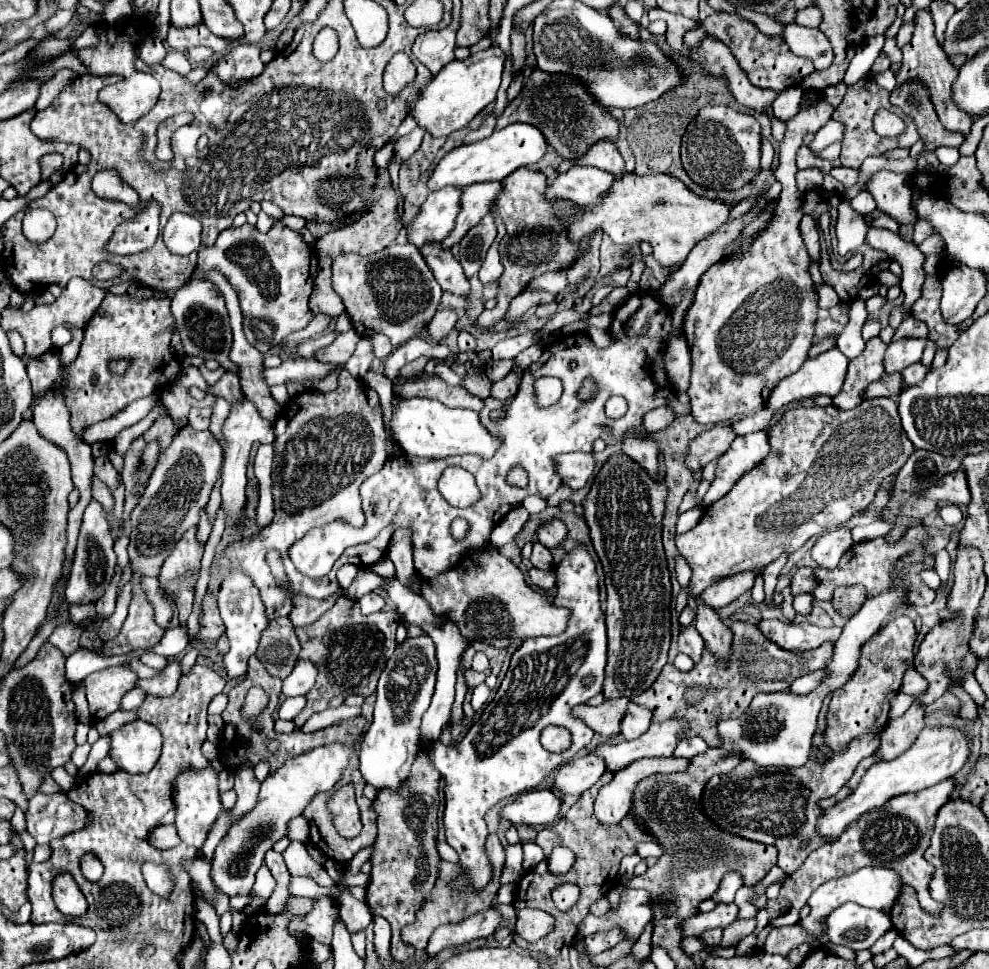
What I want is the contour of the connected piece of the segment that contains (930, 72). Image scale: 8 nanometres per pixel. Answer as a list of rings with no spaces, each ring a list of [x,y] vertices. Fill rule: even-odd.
[[[929,8],[925,10],[917,10],[915,14],[915,30],[913,30],[913,38],[909,44],[905,44],[901,48],[903,55],[903,66],[897,74],[897,84],[905,84],[909,80],[919,80],[931,94],[931,102],[935,106],[935,112],[941,120],[941,124],[949,130],[961,130],[961,134],[969,134],[973,120],[969,118],[969,114],[965,114],[963,110],[957,110],[957,106],[953,106],[953,100],[949,98],[949,88],[953,84],[953,78],[957,78],[957,68],[951,66],[951,62],[945,58],[945,54],[941,54],[939,42],[933,34],[933,18]]]

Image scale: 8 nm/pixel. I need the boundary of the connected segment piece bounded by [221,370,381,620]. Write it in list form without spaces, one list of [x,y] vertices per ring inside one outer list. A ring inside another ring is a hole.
[[[343,370],[339,374],[337,390],[329,394],[303,392],[291,398],[275,422],[275,518],[269,526],[261,528],[251,538],[231,542],[221,554],[221,580],[225,580],[227,570],[231,568],[239,568],[245,576],[249,576],[261,592],[269,620],[287,616],[293,608],[289,594],[283,592],[269,574],[269,566],[265,562],[269,550],[281,550],[293,590],[325,600],[340,588],[335,578],[331,578],[333,572],[317,580],[317,584],[315,580],[301,576],[293,568],[289,548],[311,528],[329,524],[339,518],[349,524],[365,524],[357,490],[365,478],[375,474],[375,470],[381,470],[381,410],[377,410],[377,402],[379,396],[375,390],[367,388],[361,380]]]

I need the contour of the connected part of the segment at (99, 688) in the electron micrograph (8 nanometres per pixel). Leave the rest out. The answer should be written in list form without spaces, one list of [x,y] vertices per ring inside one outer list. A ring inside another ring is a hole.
[[[129,666],[105,668],[101,672],[93,672],[85,678],[85,690],[89,700],[89,710],[95,720],[103,720],[121,706],[121,698],[135,688],[137,672]]]

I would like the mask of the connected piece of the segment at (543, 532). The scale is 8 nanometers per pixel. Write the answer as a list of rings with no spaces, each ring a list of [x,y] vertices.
[[[551,520],[551,522],[545,522],[541,526],[541,530],[537,532],[537,540],[545,546],[545,548],[555,548],[559,546],[563,540],[567,538],[567,528],[561,520]]]

